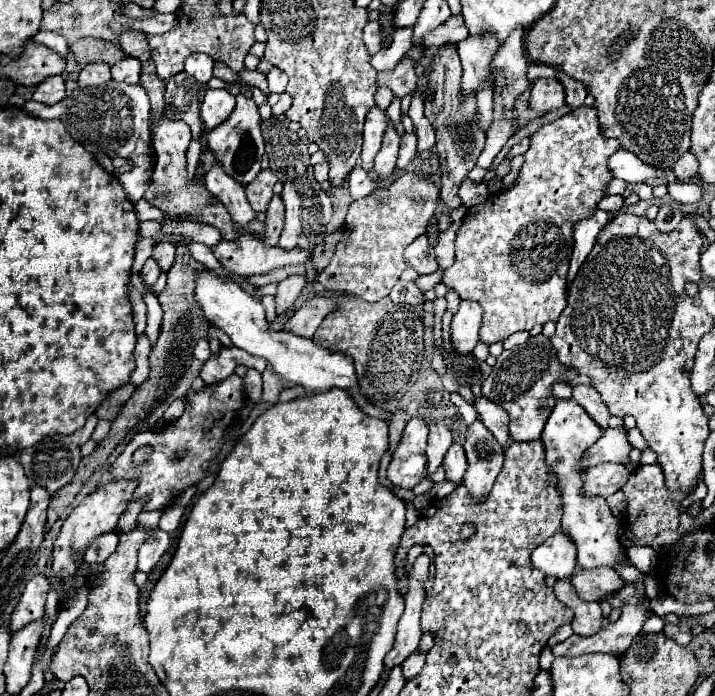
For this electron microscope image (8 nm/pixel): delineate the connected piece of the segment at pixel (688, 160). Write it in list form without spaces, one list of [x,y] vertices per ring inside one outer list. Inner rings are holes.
[[[688,151],[686,155],[682,155],[682,159],[673,167],[674,173],[679,180],[689,180],[698,177],[698,159]]]

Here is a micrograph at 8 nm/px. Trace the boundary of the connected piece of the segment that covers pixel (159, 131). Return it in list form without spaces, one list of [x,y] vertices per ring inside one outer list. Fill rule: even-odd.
[[[162,117],[152,127],[152,145],[156,151],[156,165],[154,165],[150,189],[146,191],[144,199],[148,203],[152,203],[154,207],[158,207],[160,211],[164,211],[166,215],[170,215],[172,219],[186,213],[196,223],[214,225],[220,231],[222,239],[236,241],[240,237],[240,231],[236,231],[232,227],[232,223],[230,223],[232,219],[230,219],[226,207],[204,187],[204,181],[200,181],[198,175],[188,177],[188,173],[186,173],[186,151],[188,151],[190,139],[192,139],[192,135],[188,131],[188,125],[182,121],[170,121],[170,119]]]

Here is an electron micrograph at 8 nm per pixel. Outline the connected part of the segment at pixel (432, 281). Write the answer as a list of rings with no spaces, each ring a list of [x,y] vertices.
[[[439,268],[437,271],[430,275],[421,275],[419,276],[415,283],[421,291],[427,292],[433,289],[436,284],[441,282],[444,271]]]

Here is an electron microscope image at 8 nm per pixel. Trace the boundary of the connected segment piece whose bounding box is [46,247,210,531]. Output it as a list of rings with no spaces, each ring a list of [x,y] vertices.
[[[178,247],[176,251],[176,259],[174,259],[174,265],[172,269],[168,271],[168,283],[164,287],[162,293],[152,292],[162,309],[164,309],[164,319],[162,319],[162,329],[160,329],[160,339],[158,343],[154,345],[152,353],[150,353],[150,375],[148,379],[136,387],[132,399],[126,403],[126,407],[122,409],[122,413],[118,415],[118,419],[112,423],[112,431],[110,435],[100,441],[98,449],[90,455],[90,457],[84,457],[80,467],[78,467],[78,473],[74,475],[74,481],[66,487],[62,487],[52,499],[50,499],[50,507],[48,507],[48,523],[46,523],[46,531],[50,531],[52,523],[58,521],[64,513],[64,509],[74,501],[74,497],[80,493],[80,489],[84,487],[84,483],[90,479],[90,475],[102,467],[108,457],[114,453],[114,449],[126,439],[126,435],[132,431],[132,427],[136,427],[136,423],[144,421],[150,413],[154,413],[156,407],[160,407],[168,397],[172,397],[176,385],[182,381],[182,377],[186,375],[188,367],[192,365],[192,351],[196,347],[196,343],[200,339],[206,339],[208,337],[208,329],[210,329],[210,323],[208,319],[204,319],[204,315],[200,315],[200,307],[196,307],[196,299],[194,299],[194,287],[196,287],[196,267],[204,267],[202,263],[198,263],[190,253],[186,253],[184,247]]]

